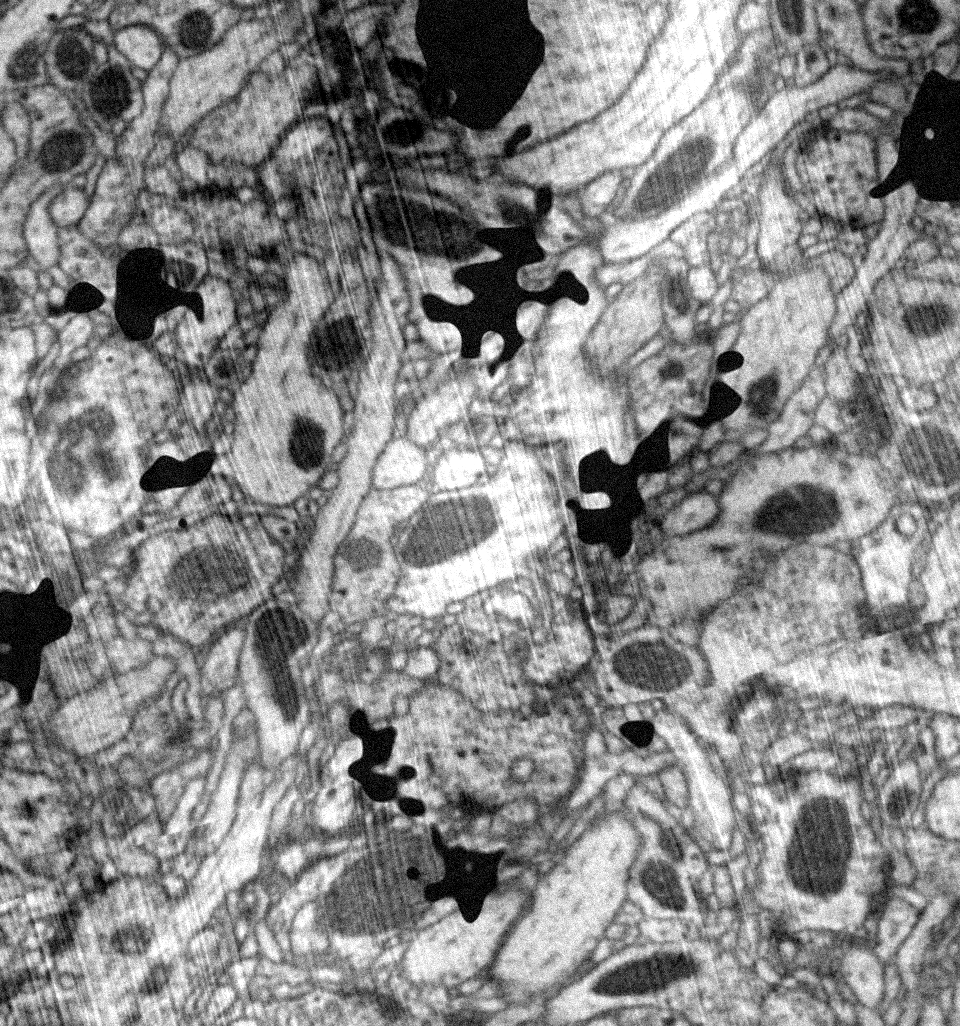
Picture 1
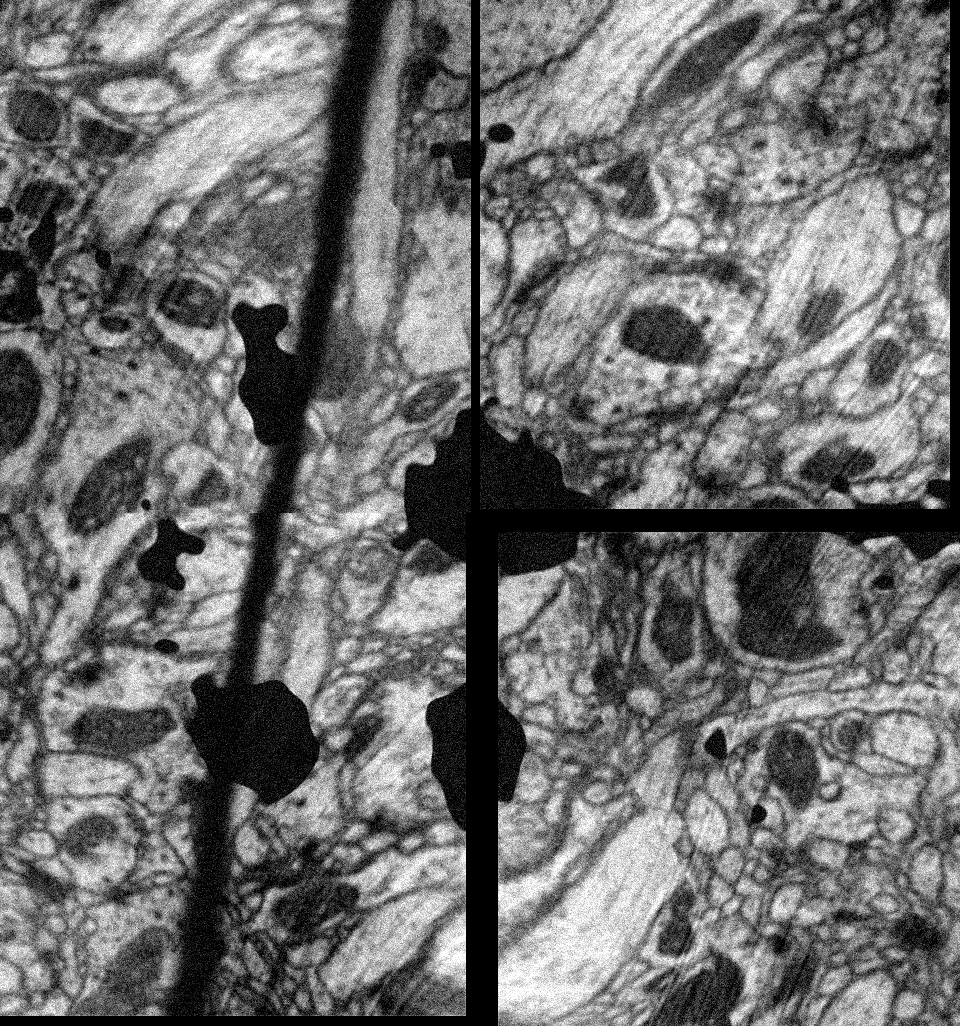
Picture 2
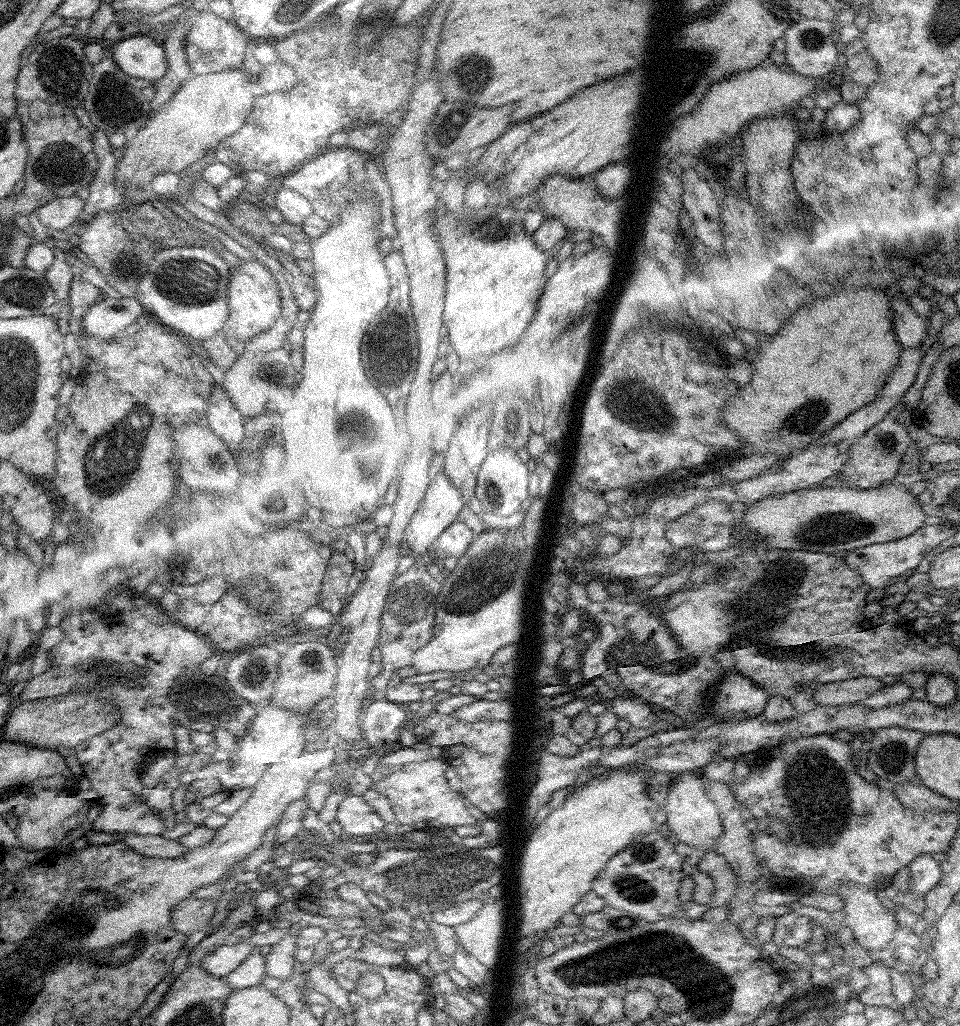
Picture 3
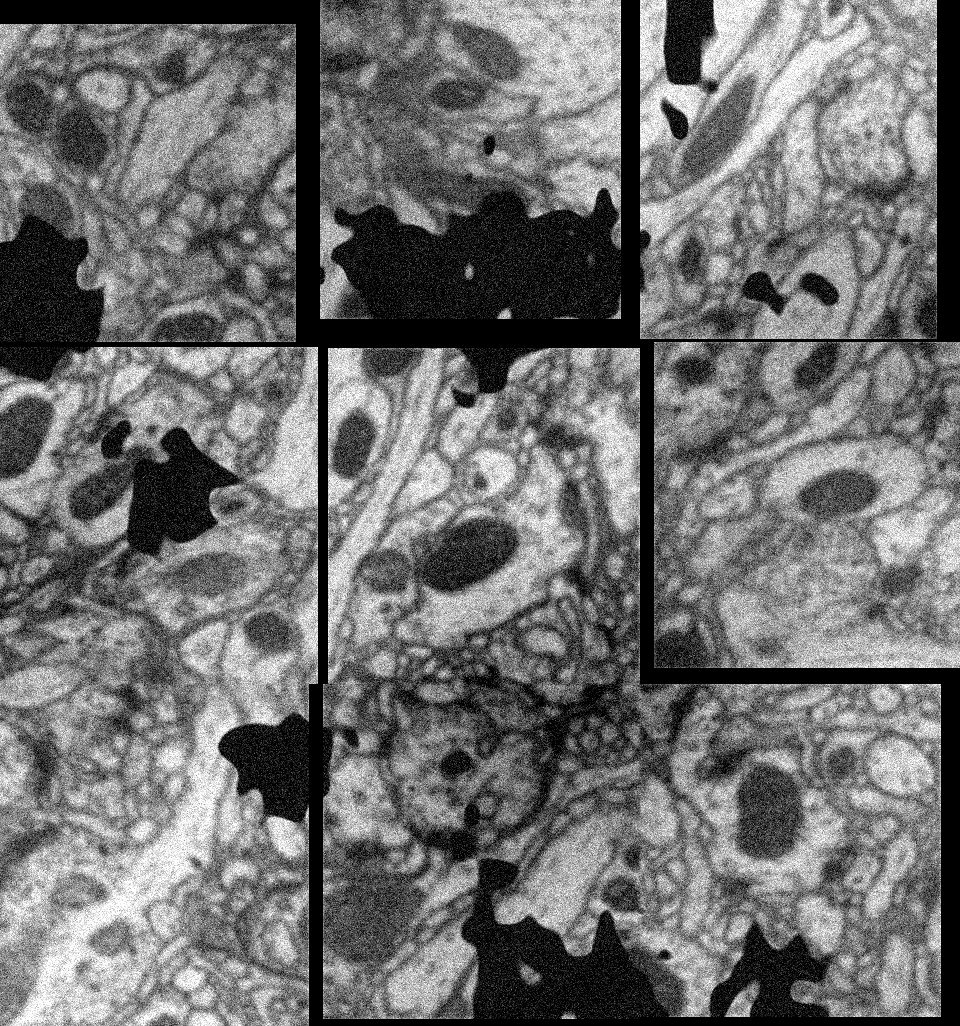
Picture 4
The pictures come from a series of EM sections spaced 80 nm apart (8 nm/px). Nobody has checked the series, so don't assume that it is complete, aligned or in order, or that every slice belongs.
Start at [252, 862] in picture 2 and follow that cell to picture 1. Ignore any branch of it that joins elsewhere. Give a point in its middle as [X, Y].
[334, 804]

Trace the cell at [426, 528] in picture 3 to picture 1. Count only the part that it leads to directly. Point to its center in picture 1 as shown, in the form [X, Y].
[404, 463]

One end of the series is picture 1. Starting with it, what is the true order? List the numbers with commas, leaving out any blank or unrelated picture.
1, 4, 3, 2

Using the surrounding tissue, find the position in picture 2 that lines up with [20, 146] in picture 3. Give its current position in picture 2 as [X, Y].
[0, 179]

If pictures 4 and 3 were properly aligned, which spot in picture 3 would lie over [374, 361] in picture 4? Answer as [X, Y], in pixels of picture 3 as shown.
[371, 370]

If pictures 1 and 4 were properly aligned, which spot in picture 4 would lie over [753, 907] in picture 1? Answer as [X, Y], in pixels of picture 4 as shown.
[699, 889]

